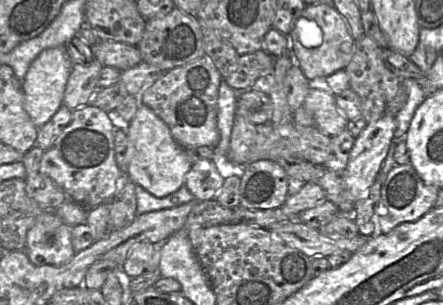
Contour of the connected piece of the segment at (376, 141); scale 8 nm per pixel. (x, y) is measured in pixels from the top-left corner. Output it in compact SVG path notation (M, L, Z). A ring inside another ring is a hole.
M385 113L377 121L367 124L355 138L347 167L342 174L354 202L364 198L377 179L395 130L395 116Z

